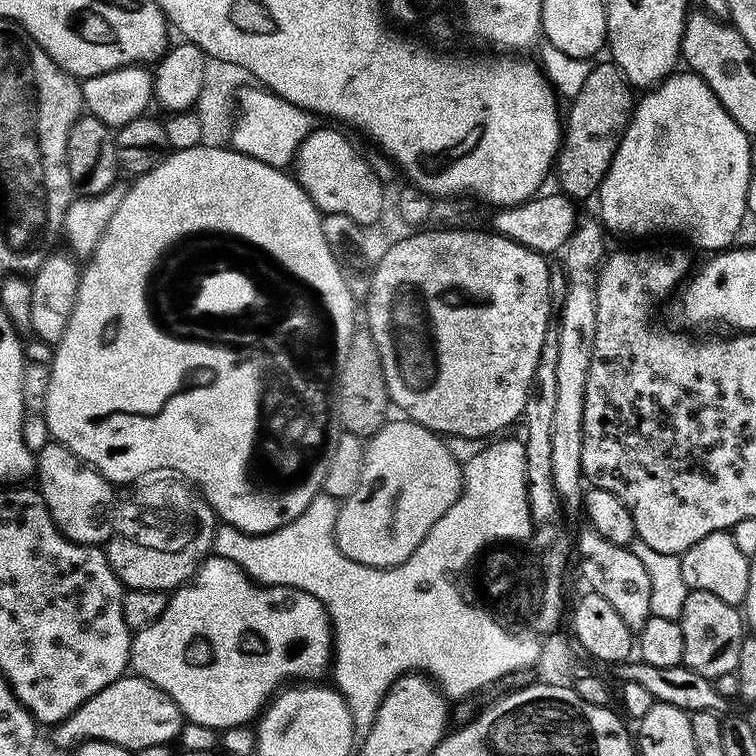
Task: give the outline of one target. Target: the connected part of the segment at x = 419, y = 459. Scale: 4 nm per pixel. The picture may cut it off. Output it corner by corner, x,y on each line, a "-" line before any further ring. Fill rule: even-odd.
407,418
399,419
389,419
367,441
364,449
362,478
358,478
358,487
354,489
354,494
347,496
340,504
340,513
336,519
336,541
340,552
346,554
346,558
350,558
354,562
362,562
371,568
395,568
398,564
404,564
406,558
410,558
410,554
414,554
414,550
418,550
422,538
426,538
426,534
430,534
434,522
438,522
438,518
442,518
442,514
446,514
446,510
450,510
450,506
454,506
454,502
458,502
460,491
464,489
464,470
461,461
456,461
455,454
443,444
445,441
437,433
423,428
421,424
416,424

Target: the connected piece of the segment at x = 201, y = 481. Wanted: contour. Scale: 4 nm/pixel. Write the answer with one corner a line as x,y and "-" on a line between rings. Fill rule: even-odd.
199,146
173,151
165,156
163,162
158,166
154,166
154,170
145,172
143,176
135,177
136,185
125,191
114,218
110,218
110,226
106,226
98,246
92,251
91,257
87,261
88,269
86,267
83,269
74,310
70,314
70,322
66,326
66,334
62,334
59,344
55,345
53,351
56,353
52,356
52,373
48,376
48,397
45,398
44,409
42,409
44,421
48,423
49,437
57,444
66,445
70,451
78,454
78,458
82,458
93,468
105,473
109,480
123,482
128,476
136,476
136,472
143,468
160,468
161,462
167,466
169,473
173,472
175,468
183,469
184,473
188,473
188,482
193,485
197,484
204,491
209,506
220,515
219,519
225,524
247,532
250,536
261,536
263,532
273,532
294,522
294,518
298,518
298,514
302,514
302,510
306,510
306,506
310,506
310,502
324,487
326,469
330,467
331,455
334,454
342,431
340,416
337,413
338,386
341,384
342,365
346,360
346,350
350,350
350,338
354,331
352,319
356,316
357,308
350,291
343,282
343,276
331,254
330,246
326,244
326,239
322,236
321,211
316,208
314,202
297,184
297,181
289,173
288,177
286,173
288,172
276,168
274,165
256,161
231,146
225,146
225,148

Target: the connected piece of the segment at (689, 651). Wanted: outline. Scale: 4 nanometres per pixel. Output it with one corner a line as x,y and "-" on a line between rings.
689,591
679,622
684,643
683,663
687,668
713,682
722,674
736,671
738,654
746,635
746,621
737,605
722,602
722,598
715,594

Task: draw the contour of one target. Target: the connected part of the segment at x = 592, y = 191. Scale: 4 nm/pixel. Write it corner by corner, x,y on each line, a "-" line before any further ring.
607,62
608,64
597,64
593,63
589,70
589,74
586,77
586,82
582,85
582,90
578,91
576,97
570,100
570,106
572,109
569,112
566,112
566,123
562,128
562,139
560,142
560,150
559,155
562,157
557,159
554,164
554,180
556,176
556,180
558,183
559,191
563,192
564,195
568,196
570,199
575,200
577,202
583,202
587,196
595,197
600,190
600,184
604,180
605,174
610,170
610,161
614,158
614,154
618,150
618,146
622,142
622,138
624,137
624,131
628,128
628,122
632,118
632,110
634,107
634,95
632,96
632,92
634,93
633,85
629,84
628,79
624,77
624,72
619,68
615,62

